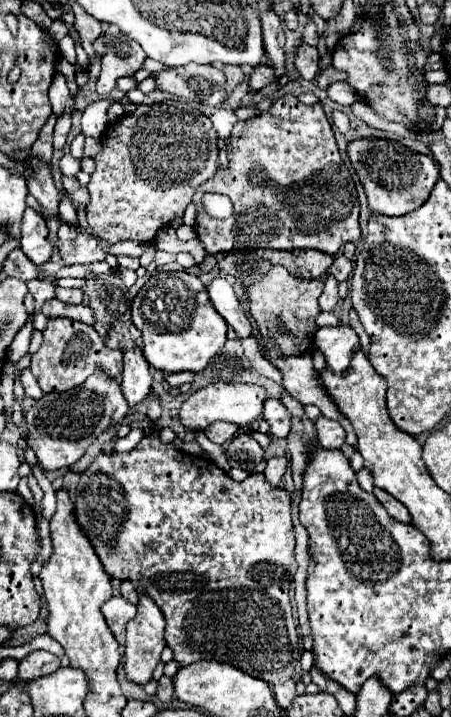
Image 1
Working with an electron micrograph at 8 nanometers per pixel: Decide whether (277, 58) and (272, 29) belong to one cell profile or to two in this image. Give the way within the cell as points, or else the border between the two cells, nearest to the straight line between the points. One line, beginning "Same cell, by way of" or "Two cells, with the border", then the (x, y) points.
Same cell, by way of (275, 54)

